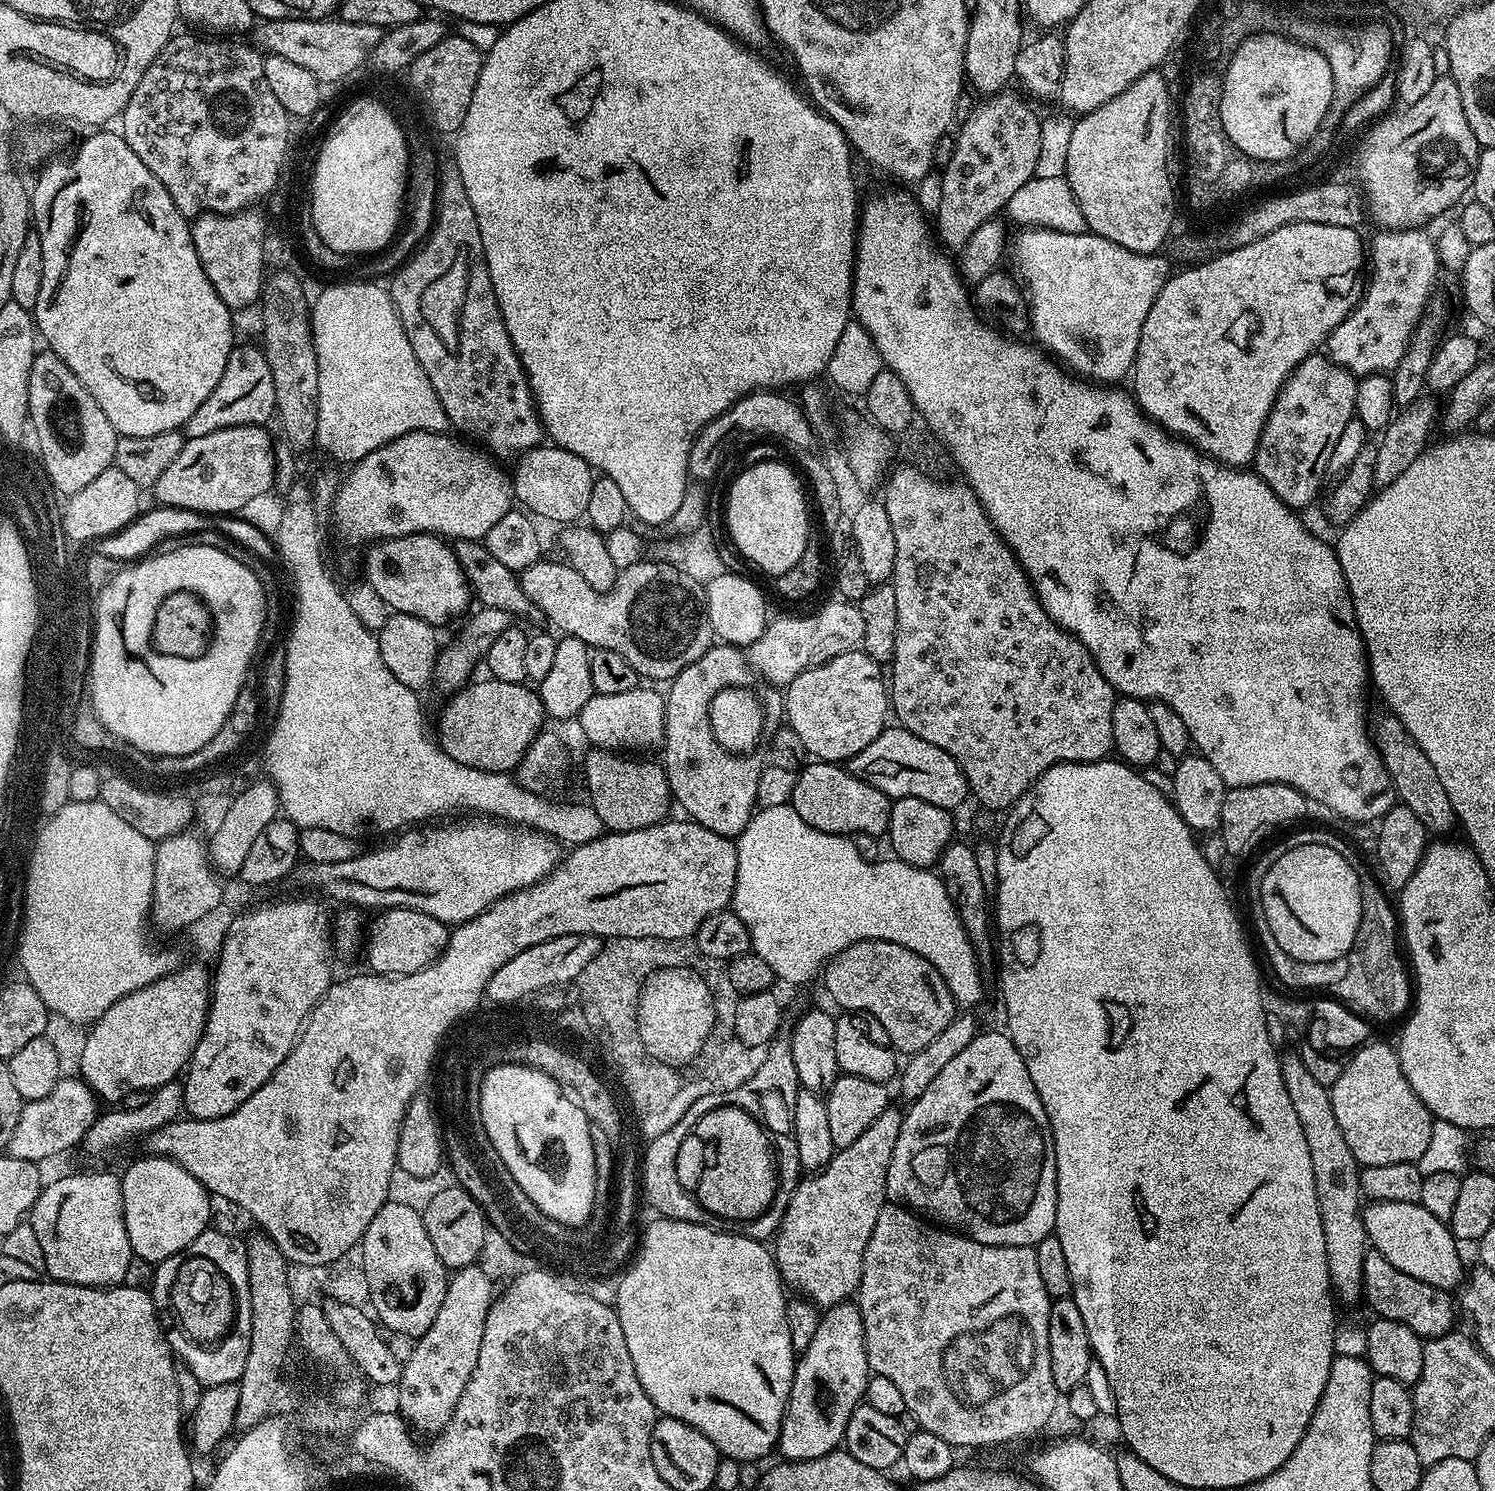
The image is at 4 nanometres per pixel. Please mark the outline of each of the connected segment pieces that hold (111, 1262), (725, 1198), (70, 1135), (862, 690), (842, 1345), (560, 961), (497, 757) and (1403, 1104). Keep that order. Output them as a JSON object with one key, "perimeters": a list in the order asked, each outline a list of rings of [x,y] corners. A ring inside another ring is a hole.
{"perimeters":[[[[76,1172],[73,1176],[64,1176],[53,1184],[45,1183],[40,1189],[38,1198],[34,1202],[30,1213],[30,1222],[34,1226],[34,1234],[38,1234],[38,1243],[42,1246],[44,1255],[44,1272],[53,1280],[60,1280],[64,1284],[81,1284],[87,1288],[111,1288],[123,1285],[126,1278],[126,1268],[133,1258],[130,1238],[126,1234],[126,1222],[124,1221],[124,1203],[122,1202],[121,1177],[112,1172]]],[[[753,1104],[744,1112],[725,1106],[704,1114],[697,1122],[700,1136],[712,1146],[712,1154],[695,1198],[710,1214],[727,1221],[737,1220],[750,1230],[756,1230],[772,1215],[773,1219],[789,1191],[784,1130],[794,1130],[794,1126],[761,1126],[756,1115]],[[720,1172],[724,1172],[724,1176],[720,1176]]],[[[61,1078],[46,1094],[46,1098],[29,1100],[25,1103],[18,1126],[14,1126],[14,1134],[10,1138],[6,1152],[14,1158],[22,1158],[33,1162],[48,1160],[51,1156],[60,1156],[72,1147],[79,1145],[84,1139],[86,1130],[96,1121],[98,1115],[98,1097],[90,1085],[79,1078]]],[[[853,650],[846,654],[838,654],[838,658],[834,658],[830,662],[826,662],[817,668],[806,670],[802,674],[798,674],[798,678],[794,678],[794,682],[787,685],[786,692],[788,692],[788,697],[784,700],[784,708],[788,711],[788,720],[786,720],[786,724],[787,727],[792,728],[794,734],[798,734],[802,746],[804,747],[804,751],[809,757],[815,758],[820,762],[847,762],[851,760],[854,754],[866,750],[866,746],[870,746],[870,742],[874,742],[874,738],[878,738],[878,734],[884,732],[884,729],[890,720],[890,688],[886,683],[885,673],[883,676],[880,672],[883,672],[881,665],[877,664],[875,660],[871,660],[864,651]]],[[[836,1304],[821,1315],[810,1346],[799,1353],[790,1398],[780,1427],[781,1452],[785,1461],[822,1458],[843,1445],[846,1422],[864,1399],[870,1369],[860,1305]]],[[[559,936],[538,946],[530,946],[530,950],[522,950],[522,954],[510,958],[510,962],[503,964],[490,978],[487,999],[496,1004],[515,1005],[524,997],[532,998],[545,990],[559,989],[559,984],[568,984],[571,980],[573,983],[599,954],[601,947],[602,940],[598,936]]],[[[483,679],[469,683],[445,699],[448,701],[440,712],[438,743],[446,755],[462,762],[462,766],[511,773],[545,727],[546,713],[539,695],[533,689],[531,692],[527,683]]],[[[1365,1042],[1347,1057],[1338,1082],[1330,1089],[1334,1118],[1342,1126],[1342,1138],[1361,1166],[1390,1166],[1394,1162],[1423,1161],[1434,1117],[1414,1094],[1406,1074],[1402,1074],[1400,1054],[1388,1044]]]]}

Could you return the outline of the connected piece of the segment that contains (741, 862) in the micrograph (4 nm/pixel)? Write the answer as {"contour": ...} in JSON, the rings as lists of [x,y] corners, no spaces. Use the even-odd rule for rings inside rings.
{"contour":[[[791,803],[761,807],[740,833],[735,846],[738,874],[730,908],[746,924],[746,930],[750,930],[751,951],[774,970],[777,981],[795,986],[808,984],[842,950],[863,940],[885,940],[922,954],[942,974],[961,1009],[972,1010],[983,998],[982,965],[976,959],[976,950],[958,918],[954,902],[935,871],[915,868],[895,858],[867,864],[862,854],[858,854],[855,839],[814,830],[798,818]]]}

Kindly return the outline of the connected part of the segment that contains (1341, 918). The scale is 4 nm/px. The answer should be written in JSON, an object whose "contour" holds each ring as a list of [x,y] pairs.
{"contour":[[[1306,845],[1287,851],[1262,879],[1262,921],[1290,958],[1307,964],[1342,960],[1352,951],[1362,922],[1362,890],[1356,864],[1330,846]]]}

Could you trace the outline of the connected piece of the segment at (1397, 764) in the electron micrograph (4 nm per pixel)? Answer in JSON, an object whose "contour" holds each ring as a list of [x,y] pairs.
{"contour":[[[1384,714],[1380,721],[1374,724],[1374,739],[1376,749],[1380,751],[1386,770],[1392,779],[1392,789],[1396,791],[1399,803],[1410,806],[1410,810],[1426,826],[1429,834],[1448,834],[1453,827],[1457,827],[1458,821],[1454,814],[1454,806],[1450,806],[1450,797],[1446,795],[1446,789],[1438,779],[1438,773],[1426,754],[1422,754],[1422,746],[1410,738],[1410,734],[1398,722],[1398,718],[1391,714]]]}

